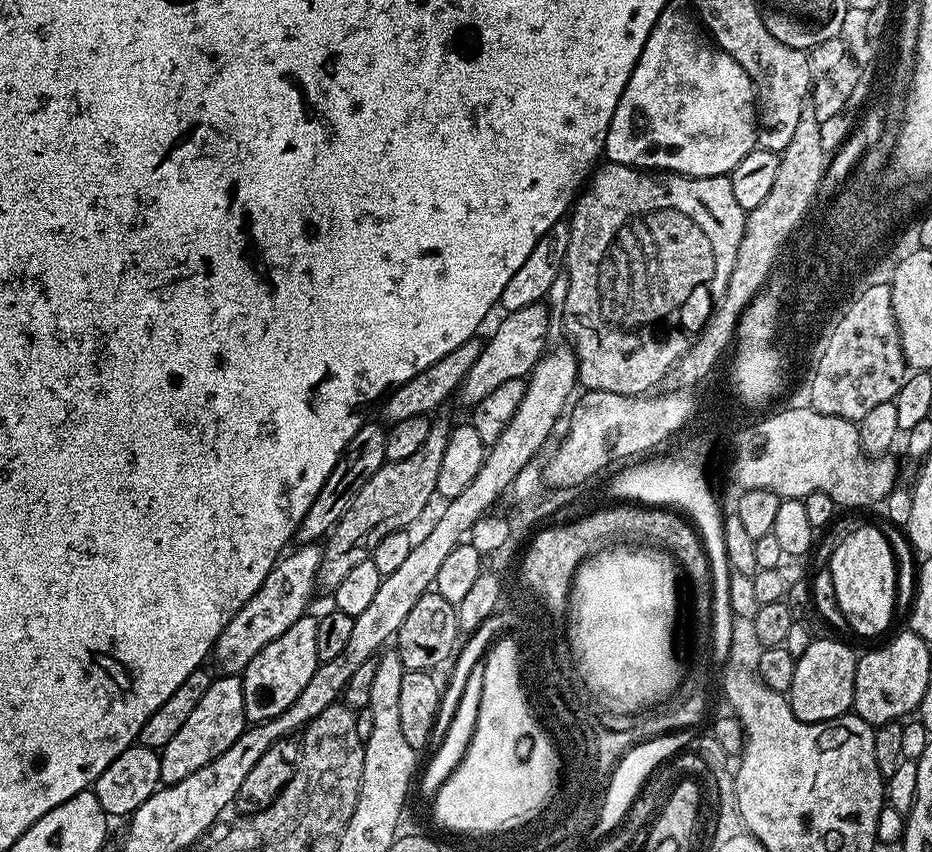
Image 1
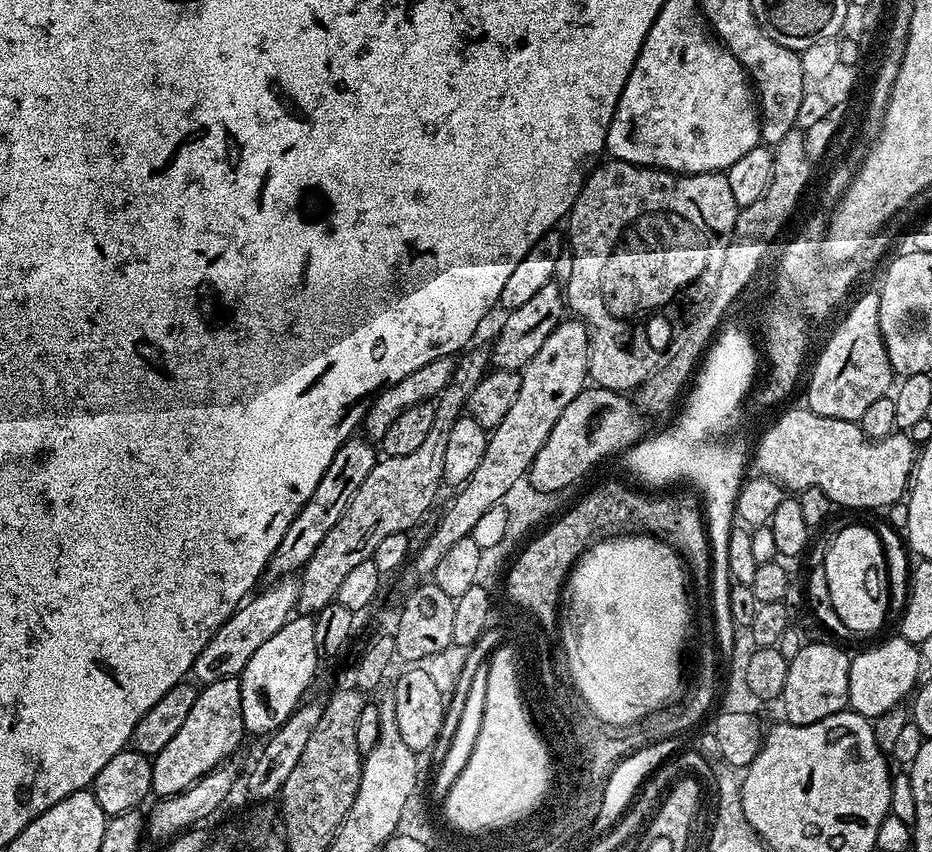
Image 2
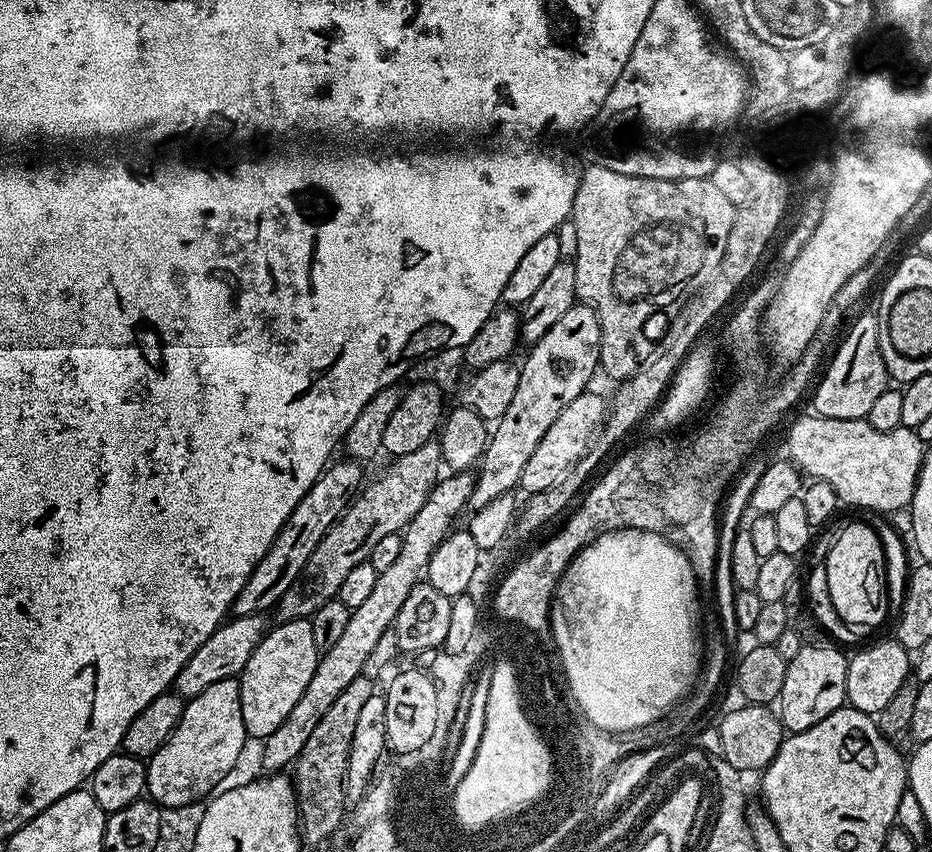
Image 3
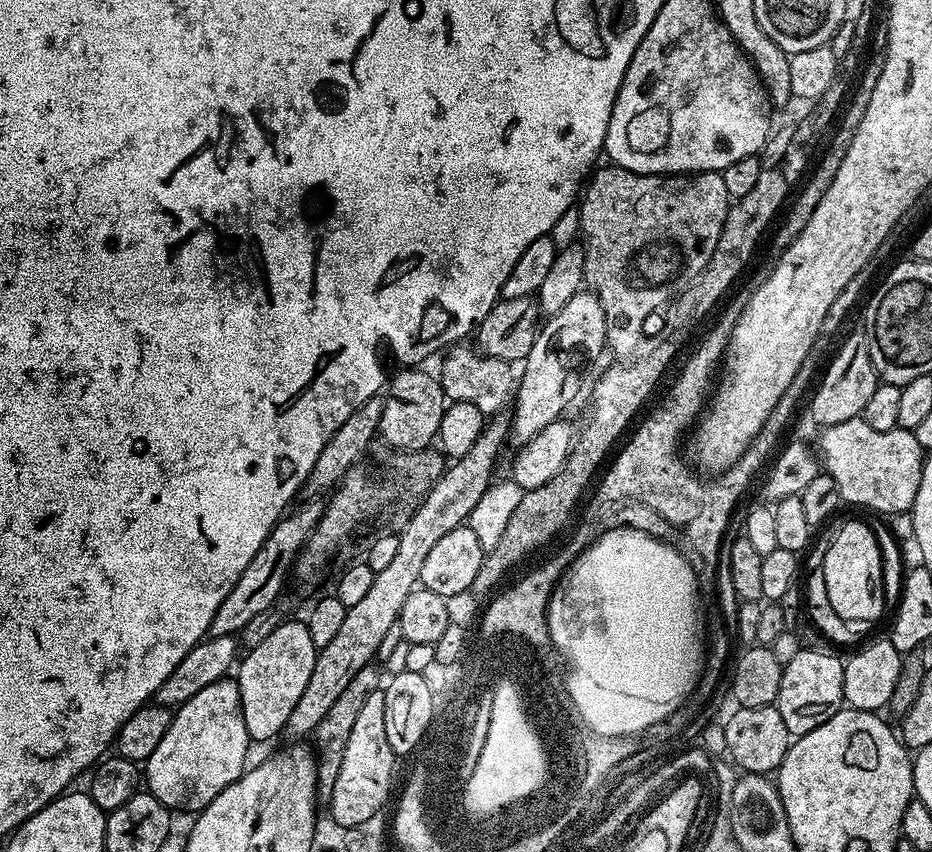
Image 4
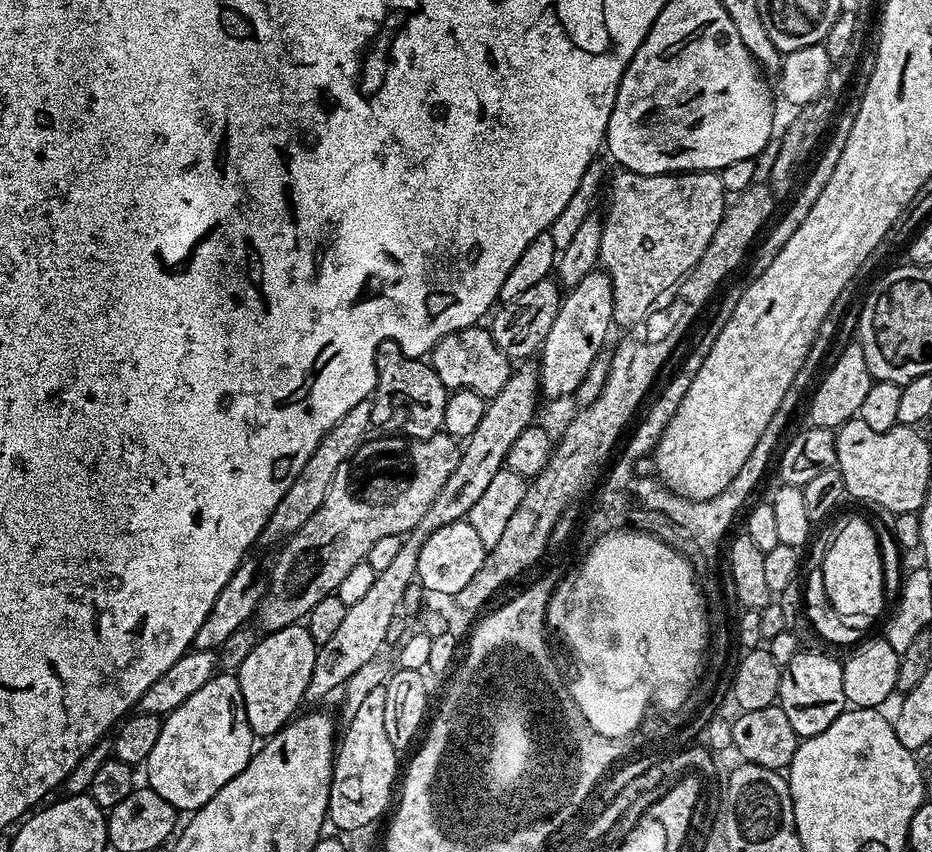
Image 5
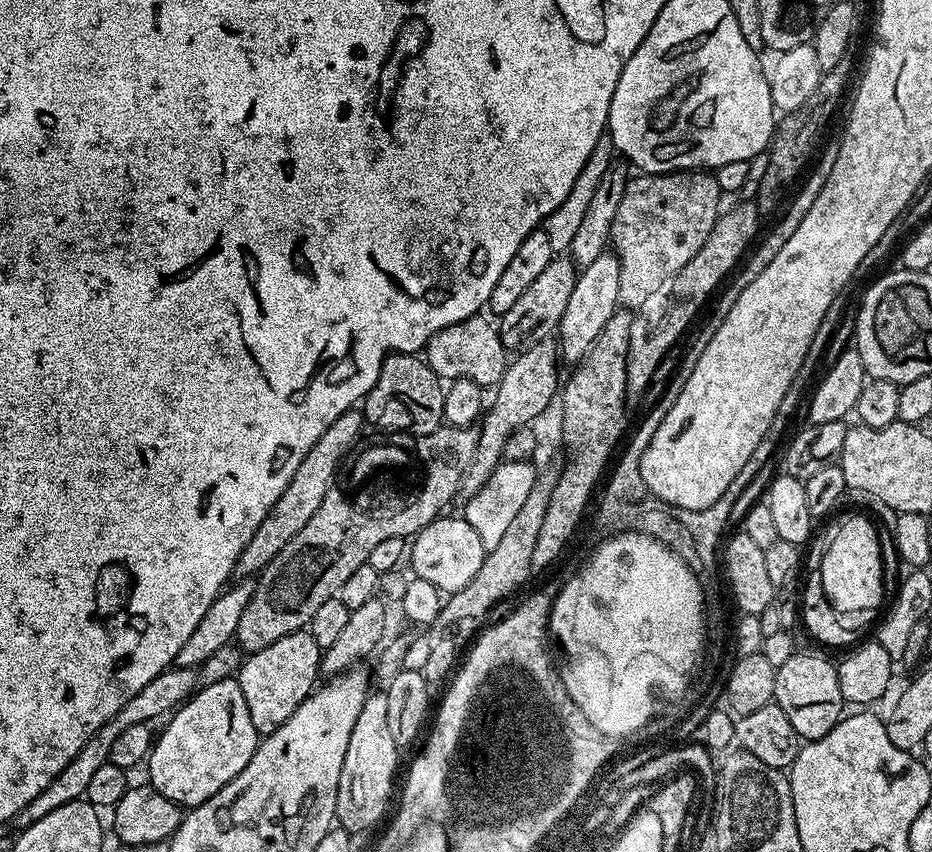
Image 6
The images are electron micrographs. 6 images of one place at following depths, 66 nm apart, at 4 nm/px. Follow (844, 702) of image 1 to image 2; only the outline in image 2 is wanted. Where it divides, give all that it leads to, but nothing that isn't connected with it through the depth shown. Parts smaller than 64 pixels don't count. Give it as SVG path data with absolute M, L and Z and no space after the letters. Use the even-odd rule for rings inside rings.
M805 643L794 659L789 660L786 670L786 686L782 697L783 719L790 724L813 724L830 714L845 711L849 707L850 686L849 653L844 653L836 644Z

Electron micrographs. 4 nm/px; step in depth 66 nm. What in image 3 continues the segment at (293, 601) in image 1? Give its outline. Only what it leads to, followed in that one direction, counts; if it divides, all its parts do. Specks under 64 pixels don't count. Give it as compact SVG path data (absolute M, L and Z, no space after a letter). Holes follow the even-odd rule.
M260 614L235 616L221 624L214 634L210 634L210 638L206 638L206 642L202 646L198 646L198 650L194 650L194 654L190 654L186 666L182 666L174 685L177 694L191 698L202 694L202 690L206 690L206 686L214 686L214 682L239 677L246 662L250 662L250 654L254 654L254 650L266 635L264 619L265 617Z

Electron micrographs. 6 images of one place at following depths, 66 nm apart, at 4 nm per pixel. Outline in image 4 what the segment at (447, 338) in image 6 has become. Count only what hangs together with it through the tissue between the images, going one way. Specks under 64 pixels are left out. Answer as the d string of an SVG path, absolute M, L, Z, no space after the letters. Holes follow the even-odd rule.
M464 342L453 344L443 353L444 361L440 364L440 372L438 371L442 390L449 401L474 402L474 406L482 410L484 417L495 417L513 403L518 387L517 373L512 373L513 365L502 358L486 356L475 347L467 348L466 345Z

